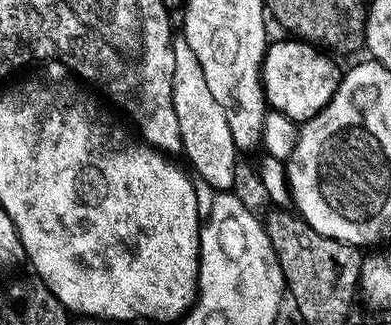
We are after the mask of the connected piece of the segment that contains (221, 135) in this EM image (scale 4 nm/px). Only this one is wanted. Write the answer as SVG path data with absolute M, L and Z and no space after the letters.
M182 36L174 37L172 46L174 48L173 106L177 115L177 124L181 128L182 153L187 154L188 160L191 161L190 169L192 171L195 169L194 173L201 180L205 180L205 184L209 184L215 190L230 191L234 187L231 185L235 182L237 149L229 132L229 120L225 120L225 111L221 109L221 104L217 104L217 100L213 100L213 95L205 85L205 75L201 72L201 64L197 64L197 56L193 56L193 48L189 48L189 44Z

